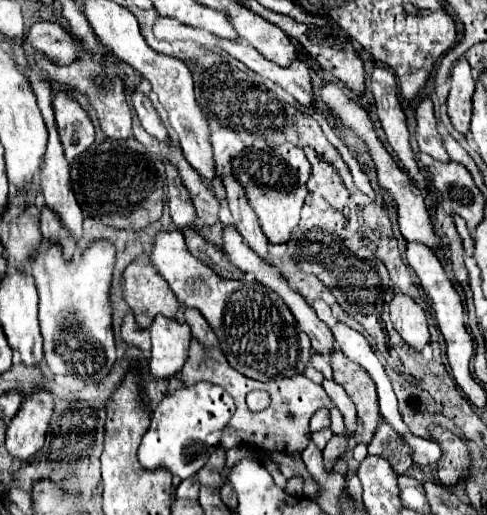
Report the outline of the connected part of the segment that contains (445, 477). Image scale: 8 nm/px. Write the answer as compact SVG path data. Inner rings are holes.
M432 427L430 429L432 437L440 443L444 455L438 463L438 469L434 471L434 477L442 485L456 485L466 473L468 473L468 449L466 443L460 437L450 435L442 427Z

